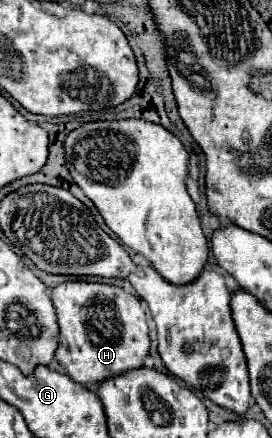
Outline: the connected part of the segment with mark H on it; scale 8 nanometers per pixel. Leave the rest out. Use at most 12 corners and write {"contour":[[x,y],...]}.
{"contour":[[112,284],[52,290],[56,360],[82,386],[144,366],[142,302]]}

